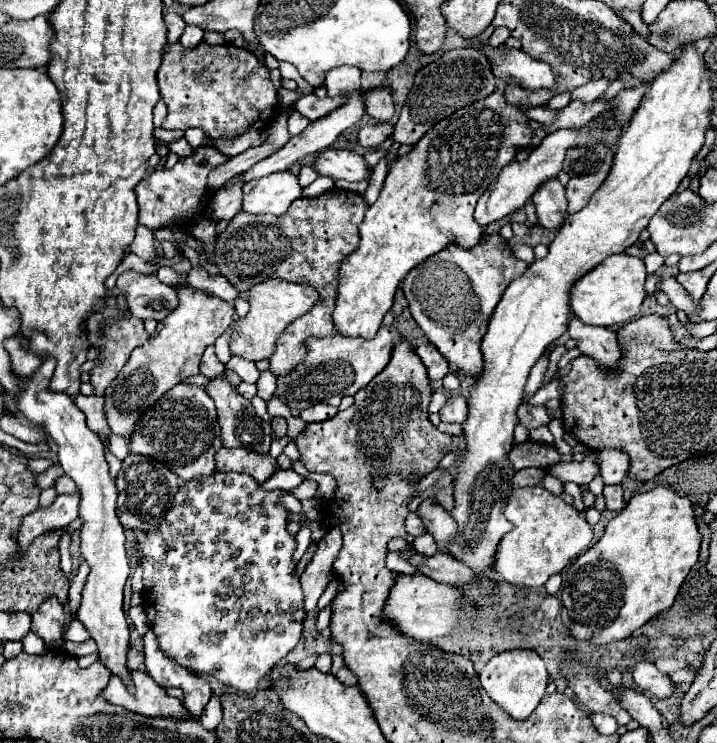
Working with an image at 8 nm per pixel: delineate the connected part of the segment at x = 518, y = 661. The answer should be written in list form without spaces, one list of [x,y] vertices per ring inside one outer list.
[[[512,649],[494,655],[486,667],[480,671],[480,683],[484,691],[512,717],[526,719],[538,707],[540,699],[546,693],[548,673],[542,657],[532,649]]]

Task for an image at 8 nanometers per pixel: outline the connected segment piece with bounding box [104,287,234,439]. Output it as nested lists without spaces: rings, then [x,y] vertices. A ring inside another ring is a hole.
[[[180,287],[176,291],[180,299],[176,311],[172,311],[162,323],[158,323],[156,333],[142,347],[136,347],[136,351],[132,351],[132,357],[104,393],[104,415],[108,427],[114,435],[120,435],[124,439],[132,437],[132,429],[136,429],[136,423],[142,415],[140,409],[148,409],[174,385],[200,373],[203,352],[232,323],[232,303],[226,303],[218,297],[208,297],[206,293],[192,287]]]

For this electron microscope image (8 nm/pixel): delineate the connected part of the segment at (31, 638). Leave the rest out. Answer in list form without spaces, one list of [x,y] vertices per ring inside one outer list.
[[[30,633],[28,637],[24,637],[22,639],[22,645],[24,645],[24,651],[26,653],[36,653],[36,655],[40,653],[42,655],[42,653],[48,651],[48,647],[44,645],[44,641],[38,639],[38,635],[34,635],[34,633]]]

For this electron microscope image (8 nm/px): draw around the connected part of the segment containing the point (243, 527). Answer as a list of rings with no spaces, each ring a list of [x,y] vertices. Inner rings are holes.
[[[212,473],[204,479],[194,479],[188,481],[178,489],[178,493],[172,499],[172,507],[166,511],[164,521],[150,533],[146,533],[146,539],[138,545],[138,557],[144,567],[144,589],[142,589],[142,599],[144,599],[144,611],[148,617],[150,627],[158,635],[160,649],[168,655],[174,657],[182,667],[196,675],[214,675],[218,677],[224,685],[242,691],[242,693],[254,693],[258,691],[258,683],[274,669],[274,665],[284,659],[298,643],[300,633],[302,633],[302,621],[304,621],[304,609],[302,609],[302,589],[300,581],[292,575],[296,569],[296,563],[292,561],[292,551],[296,547],[294,535],[286,531],[288,523],[288,511],[280,505],[276,505],[280,491],[264,491],[260,485],[244,473]]]

